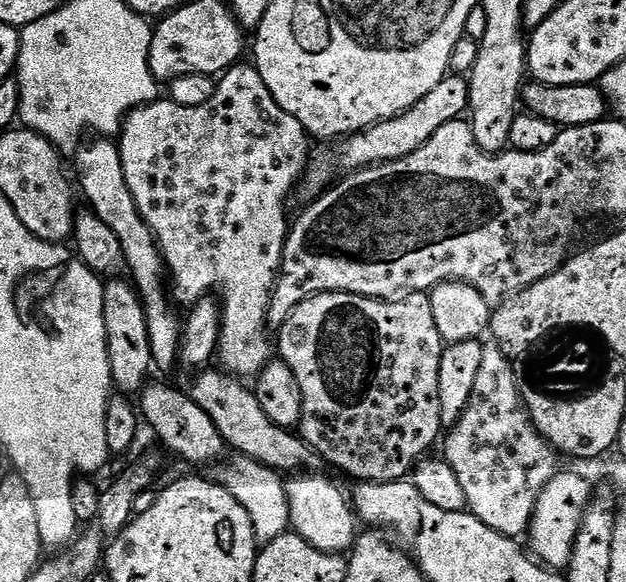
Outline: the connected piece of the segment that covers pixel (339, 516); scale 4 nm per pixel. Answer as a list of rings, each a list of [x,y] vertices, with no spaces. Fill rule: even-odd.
[[[297,473],[285,484],[289,502],[289,522],[292,530],[303,537],[312,547],[329,555],[348,552],[357,541],[359,520],[350,500],[321,473]],[[293,479],[293,480],[292,480]]]

